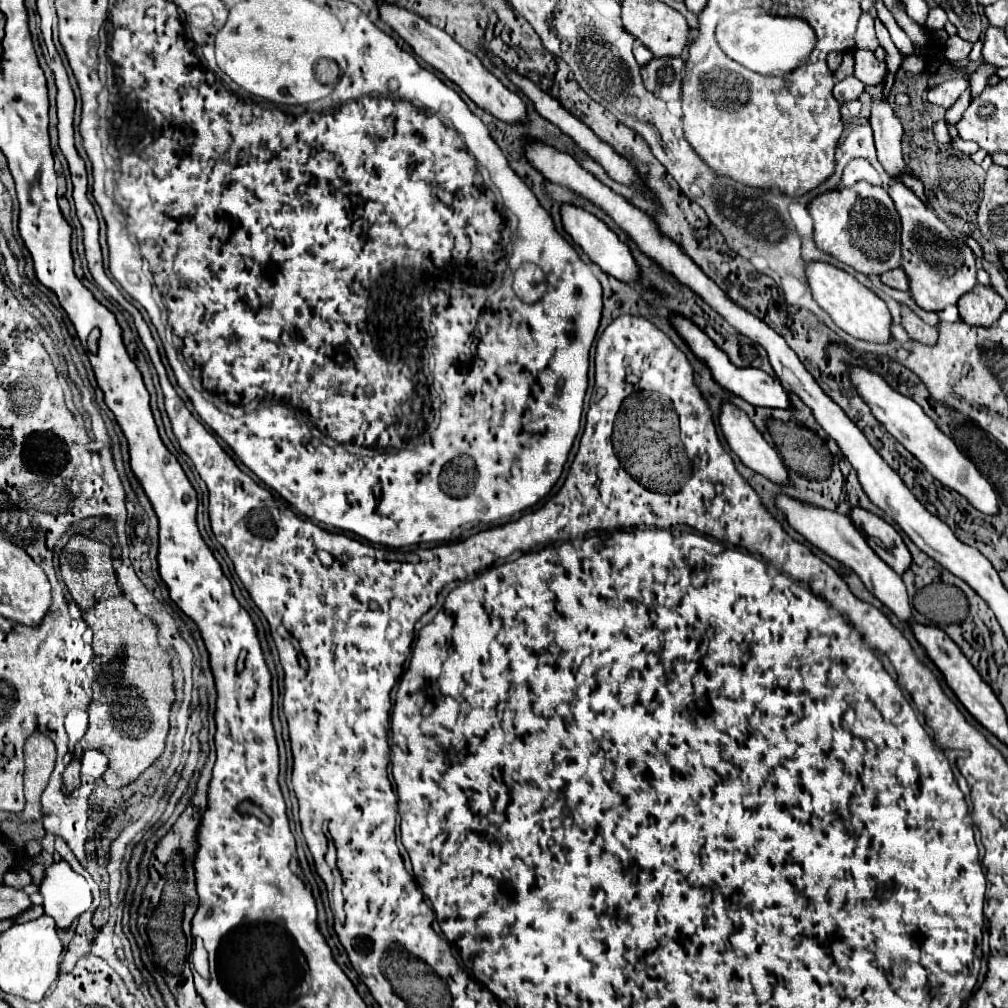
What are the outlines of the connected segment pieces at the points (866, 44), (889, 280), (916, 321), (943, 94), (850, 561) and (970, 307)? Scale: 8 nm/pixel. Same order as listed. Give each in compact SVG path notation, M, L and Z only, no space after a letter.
M868 12L860 16L858 30L856 30L856 46L866 48L866 50L876 50L878 46L876 36L874 36L874 18Z
M894 268L894 270L888 270L880 276L880 280L892 288L898 288L898 290L908 290L908 276L902 268Z
M902 304L902 324L904 324L904 328L906 328L906 332L912 340L918 340L918 342L924 342L924 344L934 344L934 340L938 340L936 328L928 326L906 304Z
M964 78L946 80L940 86L934 86L928 90L928 102L938 104L942 108L950 108L968 88L970 88L970 84Z
M786 494L776 496L774 502L776 502L776 508L786 516L792 530L802 534L812 546L816 546L818 550L822 550L830 558L838 560L840 564L844 564L846 568L856 572L860 576L860 580L864 582L864 586L868 588L868 592L872 592L884 606L888 606L902 622L912 620L908 594L906 594L906 586L904 586L902 578L890 566L886 566L878 558L878 554L866 544L866 538L862 536L862 532L858 532L858 528L854 526L854 522L850 520L848 514L840 514L840 512L828 510L828 508L820 508L816 504L796 500L796 498L786 496Z
M976 284L974 290L966 292L966 296L958 300L960 318L972 326L992 326L1004 312L1004 308L1004 298L992 286L982 284Z

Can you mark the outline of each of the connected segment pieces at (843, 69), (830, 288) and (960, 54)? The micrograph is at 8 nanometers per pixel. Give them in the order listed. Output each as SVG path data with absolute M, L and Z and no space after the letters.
M847 52L847 54L843 55L843 58L844 60L841 65L834 72L834 76L838 81L842 81L844 78L854 73L854 56L850 52Z
M808 262L806 268L808 286L812 290L812 296L816 304L830 314L834 324L848 332L854 338L862 338L868 342L886 342L890 338L890 312L870 288L860 284L852 274L844 272L842 268L836 268L828 262Z
M950 36L946 40L946 58L952 60L952 62L968 60L970 50L972 50L972 44L968 44L966 40L962 40L960 36Z

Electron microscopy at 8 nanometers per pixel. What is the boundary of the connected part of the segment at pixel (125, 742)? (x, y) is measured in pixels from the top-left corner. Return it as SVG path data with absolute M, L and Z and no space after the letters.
M76 534L68 540L68 544L64 546L62 554L60 554L60 574L68 586L68 592L72 594L74 602L78 604L80 612L82 612L82 618L86 620L86 624L92 628L94 632L94 640L92 640L92 648L94 648L94 696L92 696L92 704L90 704L90 724L88 724L88 730L86 734L82 736L82 740L78 742L82 750L100 750L108 756L108 770L104 772L104 782L110 786L110 788L122 788L126 784L130 784L132 780L136 780L162 752L164 752L164 740L166 740L166 734L168 734L168 714L170 714L170 706L174 702L174 690L172 690L172 668L170 668L170 656L168 652L158 644L158 626L144 614L140 614L136 610L136 606L122 594L122 590L118 588L118 580L116 580L116 574L114 574L114 568L112 568L112 560L110 560L110 548L102 542L96 542L92 538L86 538L82 534Z

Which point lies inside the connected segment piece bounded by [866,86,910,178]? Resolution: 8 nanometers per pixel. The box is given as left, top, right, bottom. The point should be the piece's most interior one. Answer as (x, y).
(887, 129)

